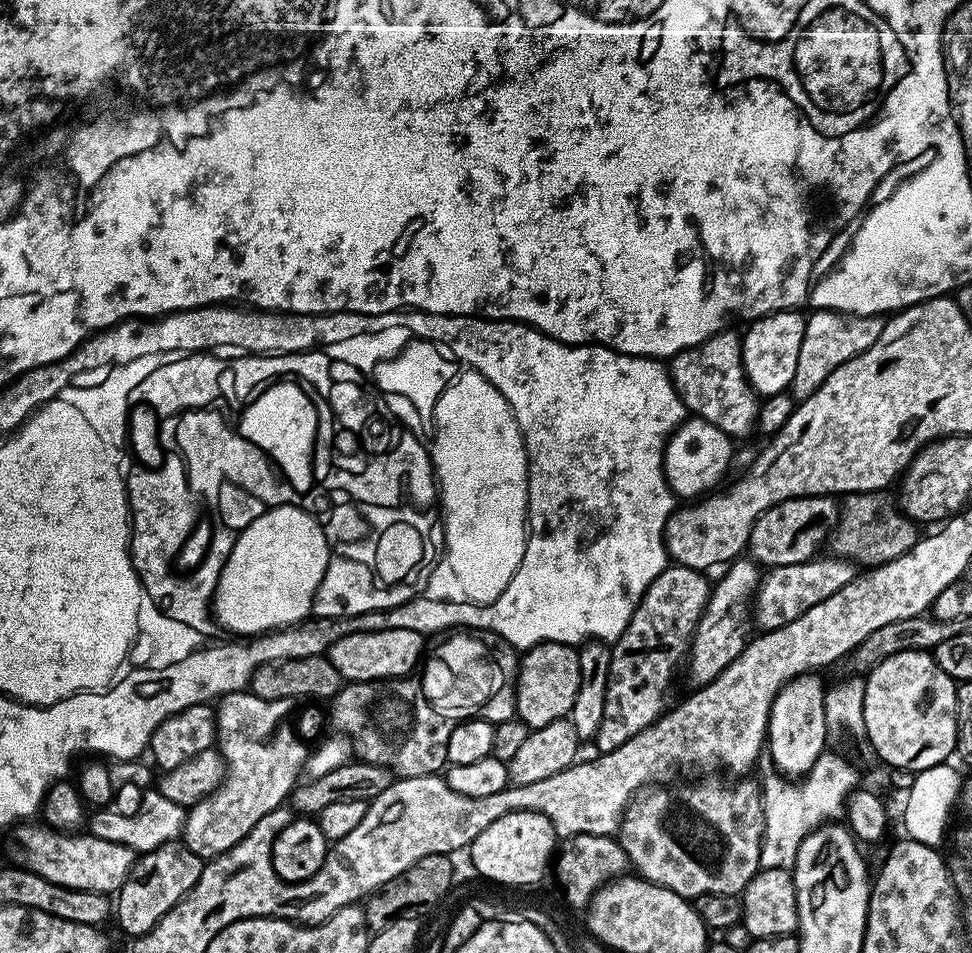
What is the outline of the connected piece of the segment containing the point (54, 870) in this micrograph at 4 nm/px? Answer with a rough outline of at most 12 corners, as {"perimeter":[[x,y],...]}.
{"perimeter":[[21,823],[9,861],[58,886],[119,893],[137,852]]}

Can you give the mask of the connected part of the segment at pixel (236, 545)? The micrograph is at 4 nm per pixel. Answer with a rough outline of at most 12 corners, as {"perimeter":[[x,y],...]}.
{"perimeter":[[256,513],[212,584],[210,625],[251,638],[309,619],[331,541]]}

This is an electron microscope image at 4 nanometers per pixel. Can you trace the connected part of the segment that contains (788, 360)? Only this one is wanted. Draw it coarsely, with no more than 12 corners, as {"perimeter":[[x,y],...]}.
{"perimeter":[[771,312],[742,332],[757,397],[792,387],[806,316]]}

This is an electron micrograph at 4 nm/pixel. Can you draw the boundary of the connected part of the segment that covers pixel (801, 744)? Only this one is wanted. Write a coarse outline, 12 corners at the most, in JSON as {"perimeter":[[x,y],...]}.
{"perimeter":[[819,675],[795,676],[772,703],[767,755],[803,778],[825,752]]}

